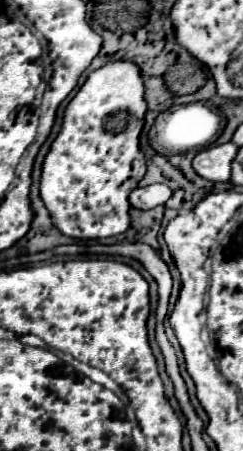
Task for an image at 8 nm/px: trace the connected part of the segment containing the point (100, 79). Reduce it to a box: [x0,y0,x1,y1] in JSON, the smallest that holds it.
[41,62,147,240]

